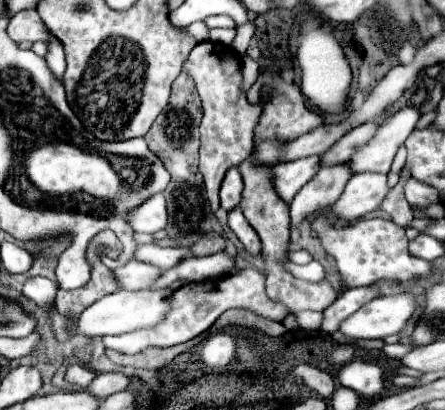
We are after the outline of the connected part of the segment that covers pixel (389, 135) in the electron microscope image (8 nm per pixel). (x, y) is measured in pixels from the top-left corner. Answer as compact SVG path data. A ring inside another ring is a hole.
M406 105L404 109L400 109L386 125L382 125L382 129L378 129L378 133L370 139L368 145L354 153L354 157L350 159L352 171L388 173L398 147L416 129L418 119L420 111L416 107Z

